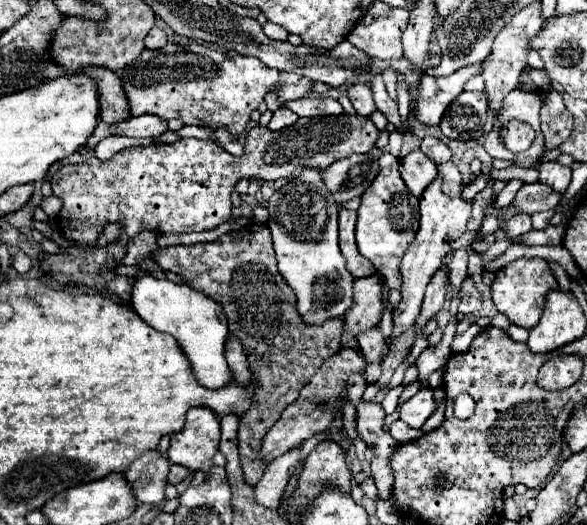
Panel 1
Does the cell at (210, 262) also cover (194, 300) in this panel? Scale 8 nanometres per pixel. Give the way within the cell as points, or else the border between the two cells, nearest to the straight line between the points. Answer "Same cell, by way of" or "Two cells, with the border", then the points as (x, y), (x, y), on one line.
Two cells, with the border (184, 283), (191, 286), (191, 288), (200, 290), (203, 294), (208, 294), (221, 305), (227, 317), (229, 332)

